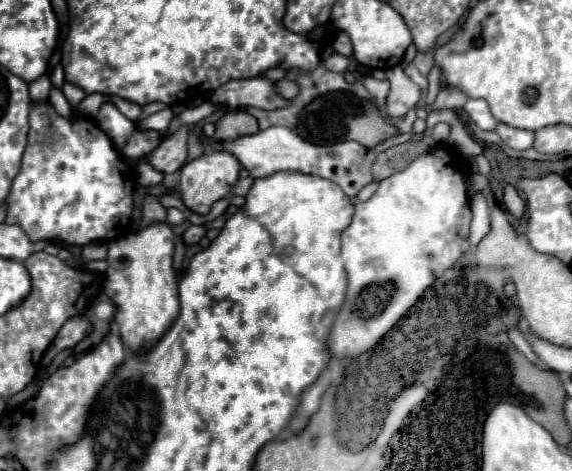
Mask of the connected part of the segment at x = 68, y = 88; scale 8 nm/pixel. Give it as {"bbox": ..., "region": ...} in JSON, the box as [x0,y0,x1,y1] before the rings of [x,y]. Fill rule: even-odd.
{"bbox":[63,83,85,107],"region":[[[65,83],[65,85],[63,85],[63,95],[67,97],[67,101],[69,101],[73,107],[77,107],[77,105],[81,103],[81,99],[85,97],[85,93],[83,93],[79,87],[71,85],[71,83]]]}

